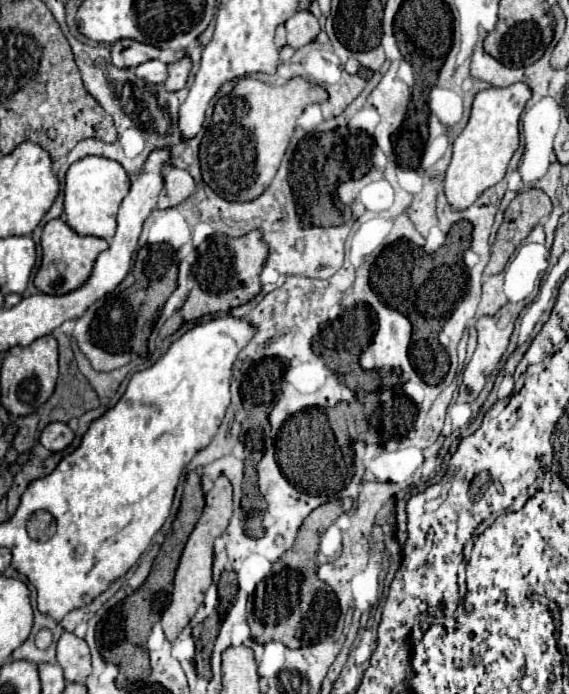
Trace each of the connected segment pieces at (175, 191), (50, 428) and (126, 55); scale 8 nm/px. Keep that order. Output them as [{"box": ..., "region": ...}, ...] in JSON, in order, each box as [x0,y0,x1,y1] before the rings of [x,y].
[{"box":[158,168,194,208],"region":[[[172,168],[166,172],[166,186],[158,198],[158,208],[172,208],[178,206],[182,200],[186,200],[194,192],[194,178],[188,170]]]},{"box":[40,422,74,452],"region":[[[64,422],[48,424],[40,436],[40,444],[44,448],[48,448],[50,452],[60,452],[60,450],[68,448],[72,444],[72,440],[74,440],[74,430],[70,430],[70,426]]]},{"box":[112,40,160,70],"region":[[[118,40],[112,46],[112,62],[118,68],[130,68],[134,70],[142,62],[154,60],[160,56],[160,50],[150,44],[142,44],[136,40]]]}]

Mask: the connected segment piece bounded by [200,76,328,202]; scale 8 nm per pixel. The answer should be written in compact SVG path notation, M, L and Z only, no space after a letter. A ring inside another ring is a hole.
M242 78L228 96L216 102L212 124L200 142L200 168L204 182L228 202L252 202L274 180L288 148L298 116L306 106L324 102L328 92L302 78L282 86L264 84L256 78Z

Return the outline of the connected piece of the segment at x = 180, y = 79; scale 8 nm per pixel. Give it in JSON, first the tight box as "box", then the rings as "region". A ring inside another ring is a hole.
{"box":[164,56,192,92],"region":[[[184,56],[180,62],[168,64],[168,80],[164,82],[168,92],[176,92],[176,90],[182,90],[186,86],[190,66],[192,66],[192,60],[188,56]]]}

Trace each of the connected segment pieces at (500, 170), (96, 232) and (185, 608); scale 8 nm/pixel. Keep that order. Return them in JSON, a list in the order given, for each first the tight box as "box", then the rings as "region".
[{"box":[444,82,530,210],"region":[[[522,82],[504,88],[486,88],[476,94],[470,120],[454,140],[454,154],[444,180],[446,198],[454,210],[466,210],[484,190],[504,178],[508,162],[518,148],[518,120],[530,96],[530,86]]]},{"box":[64,156,130,240],"region":[[[86,156],[74,162],[66,172],[64,188],[64,212],[68,226],[78,234],[112,240],[116,232],[116,214],[128,190],[130,178],[118,162],[102,156]]]},{"box":[162,476,232,642],"region":[[[220,476],[214,482],[214,488],[206,494],[204,512],[202,512],[196,528],[192,530],[186,546],[184,546],[184,552],[182,552],[182,558],[180,558],[180,564],[178,564],[178,570],[176,570],[176,578],[174,578],[172,602],[170,602],[168,610],[162,616],[162,628],[164,628],[164,634],[170,642],[174,642],[178,638],[178,634],[188,626],[188,622],[192,620],[192,616],[196,614],[198,606],[204,600],[204,594],[206,594],[208,586],[212,584],[212,558],[214,558],[212,548],[214,548],[214,540],[226,530],[226,526],[230,522],[230,516],[232,516],[232,484],[230,484],[228,478]]]}]

